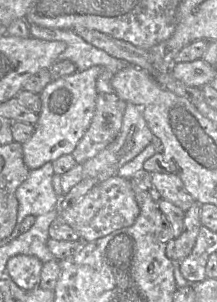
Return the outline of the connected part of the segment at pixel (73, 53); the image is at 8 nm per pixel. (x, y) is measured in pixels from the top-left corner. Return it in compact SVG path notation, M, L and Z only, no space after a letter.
M29 24L31 36L45 41L62 41L66 49L57 58L56 62L69 60L76 66L76 71L82 72L92 66L103 66L104 71L98 77L96 90L98 93L115 93L111 79L113 76L130 64L117 59L107 52L91 45L71 30L48 29Z

